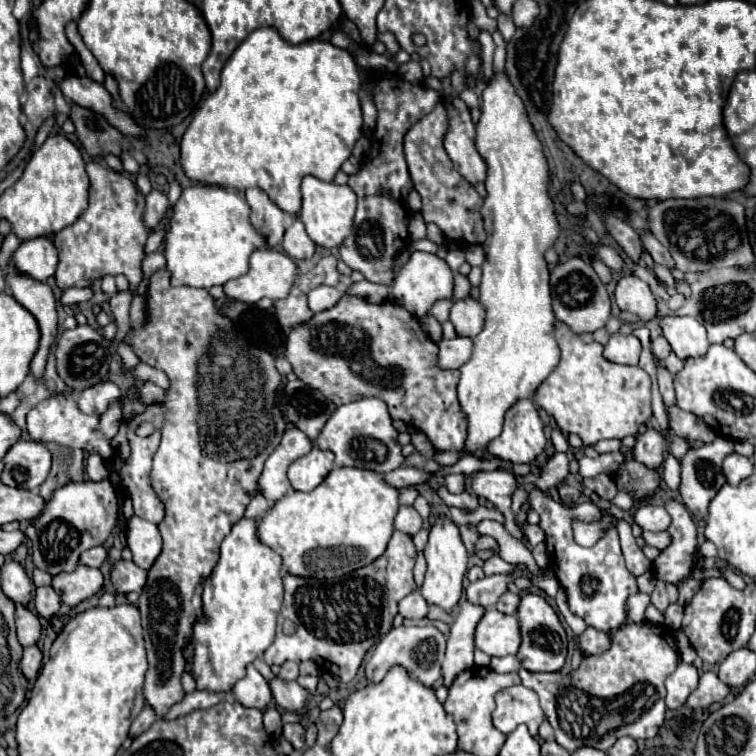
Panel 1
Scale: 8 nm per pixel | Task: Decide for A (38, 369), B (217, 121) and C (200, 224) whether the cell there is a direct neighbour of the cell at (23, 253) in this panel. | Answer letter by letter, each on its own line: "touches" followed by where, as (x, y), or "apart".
A: touches (28, 276)
B: apart
C: apart

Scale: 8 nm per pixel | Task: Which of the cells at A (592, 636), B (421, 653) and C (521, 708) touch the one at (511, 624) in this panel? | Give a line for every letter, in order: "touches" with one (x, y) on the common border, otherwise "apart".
A: apart
B: apart
C: apart

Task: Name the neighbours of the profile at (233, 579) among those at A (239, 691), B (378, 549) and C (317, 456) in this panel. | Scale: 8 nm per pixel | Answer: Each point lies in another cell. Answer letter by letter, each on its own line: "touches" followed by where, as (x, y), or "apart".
A: touches (241, 678)
B: touches (269, 547)
C: apart

